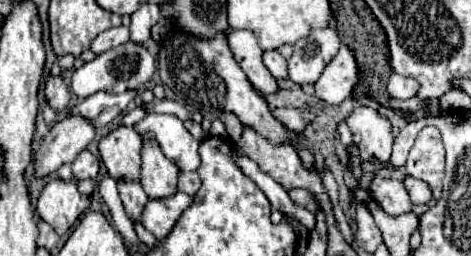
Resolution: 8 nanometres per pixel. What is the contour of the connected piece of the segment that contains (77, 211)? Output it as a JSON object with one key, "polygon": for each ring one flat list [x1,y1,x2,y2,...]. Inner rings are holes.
{"polygon":[[53,177,37,201,37,213,47,221,59,235,67,233,77,217,89,207,89,197,81,195,77,189,77,179,57,179]]}

